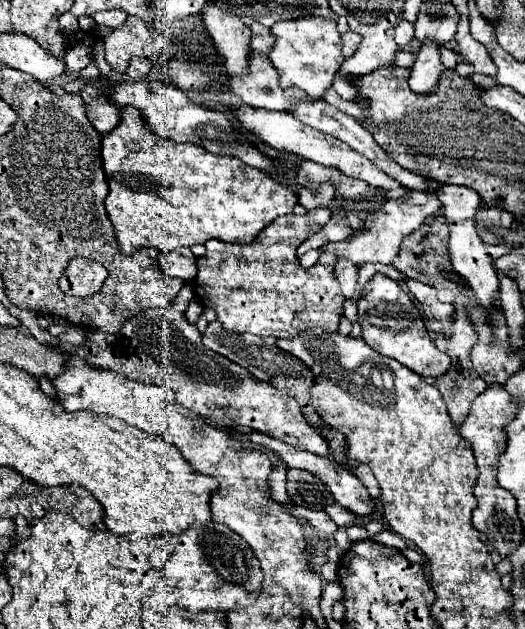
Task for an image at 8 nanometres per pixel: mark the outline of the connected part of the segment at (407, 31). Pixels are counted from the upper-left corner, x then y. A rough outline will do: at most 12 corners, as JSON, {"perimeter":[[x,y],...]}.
{"perimeter":[[399,22],[395,28],[397,46],[413,40],[413,24]]}

